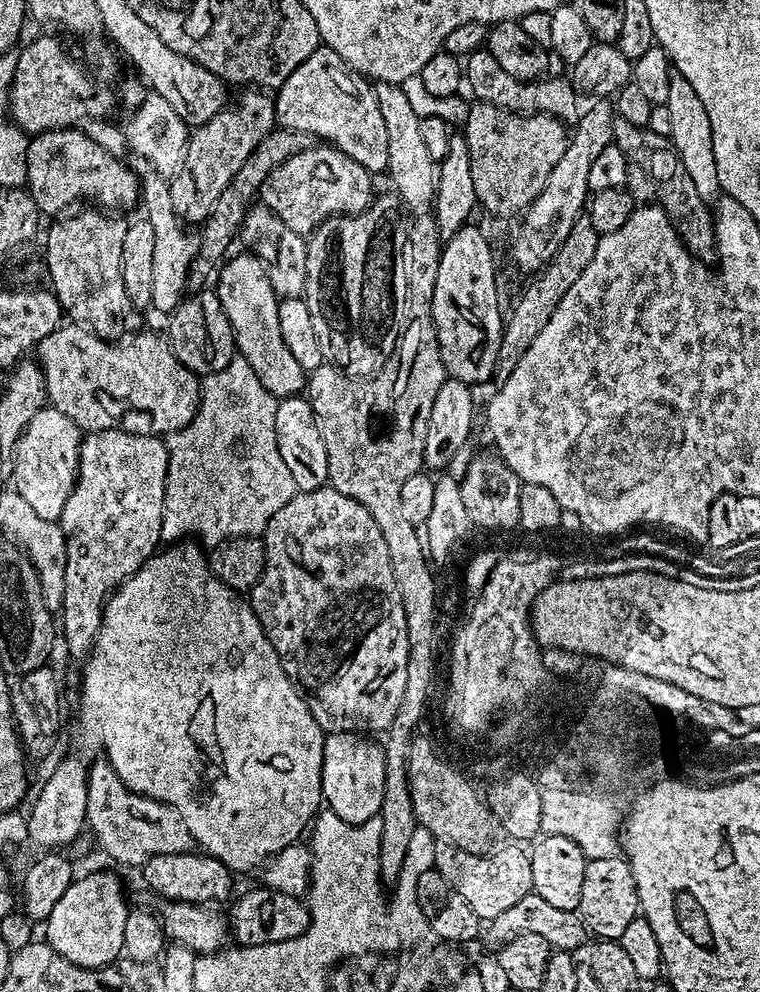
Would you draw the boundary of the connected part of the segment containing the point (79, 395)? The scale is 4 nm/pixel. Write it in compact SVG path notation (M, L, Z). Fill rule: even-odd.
M61 326L53 330L38 345L40 360L38 367L44 378L44 389L48 395L47 403L57 408L66 418L76 422L81 433L102 432L113 427L112 412L108 408L100 408L100 392L109 396L116 403L116 412L124 416L118 420L119 427L139 436L156 434L175 434L182 431L196 417L200 407L202 384L197 373L191 372L172 352L172 345L163 335L155 336L152 332L137 331L119 342L103 340L94 332L79 326ZM136 412L136 416L144 424L132 424L128 415Z

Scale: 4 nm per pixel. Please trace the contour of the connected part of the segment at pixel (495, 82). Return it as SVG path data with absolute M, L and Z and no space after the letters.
M486 50L472 53L466 60L466 84L472 87L475 99L481 104L493 104L508 112L517 114L547 114L565 122L572 122L581 115L582 104L579 104L578 93L567 79L519 80L514 74L506 74L498 62Z

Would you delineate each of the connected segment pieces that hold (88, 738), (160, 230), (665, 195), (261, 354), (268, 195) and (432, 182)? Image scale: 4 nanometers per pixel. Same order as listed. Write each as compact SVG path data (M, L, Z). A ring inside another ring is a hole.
M180 542L157 551L155 556L145 560L144 565L108 597L95 647L84 664L88 665L84 668L84 689L80 692L80 717L76 720L76 732L90 751L96 752L104 747L103 755L108 765L131 792L157 800L159 804L169 804L182 818L186 830L190 830L193 841L199 847L201 844L204 847L201 849L207 855L221 860L229 870L239 874L251 868L259 869L277 852L297 843L301 839L299 836L303 837L306 829L316 819L316 813L321 811L322 754L326 734L318 722L314 722L304 697L292 685L286 670L282 670L280 656L266 638L251 607L245 601L243 604L240 601L243 599L212 573L205 553L204 556L200 553L201 545L192 543L196 542Z
M148 174L148 177L143 177L142 180L142 208L146 211L146 218L150 222L150 226L154 226L154 298L152 299L152 308L155 311L171 314L180 307L185 299L186 293L189 291L188 280L192 276L192 265L198 251L198 240L195 235L192 236L187 232L186 227L179 216L174 211L174 202L170 198L170 190L168 189L169 181L155 174Z
M619 118L612 121L612 134L615 144L624 151L624 155L631 163L640 166L648 176L651 187L656 187L656 196L660 199L657 200L659 207L664 209L672 221L672 225L680 235L680 241L697 260L711 261L716 251L714 212L695 190L694 181L686 172L682 158L674 149L671 139L659 136L649 127L639 128Z
M252 254L233 255L223 269L218 295L226 318L236 335L236 351L254 370L254 374L266 386L269 394L287 398L303 393L306 388L306 373L290 354L286 342L282 342L282 330L278 330L278 297L271 288L264 266Z
M313 146L302 154L282 162L282 166L274 169L270 178L262 182L258 196L262 204L280 218L290 230L296 231L302 237L307 237L321 224L327 224L329 220L341 214L363 213L374 199L371 179L373 180L373 177L368 169L354 163L345 152L339 152L337 148L331 146Z
M377 83L374 91L378 110L382 110L382 118L386 118L387 179L396 183L395 195L400 197L403 207L411 215L413 212L413 217L429 215L436 203L438 162L430 158L430 150L426 150L426 138L422 138L422 117L414 114L401 85Z

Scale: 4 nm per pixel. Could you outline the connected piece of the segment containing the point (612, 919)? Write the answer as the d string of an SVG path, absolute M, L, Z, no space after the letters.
M617 854L585 863L578 915L585 929L591 935L593 932L593 937L619 941L626 926L634 922L639 912L638 890L636 883L632 881L632 867L623 855Z

